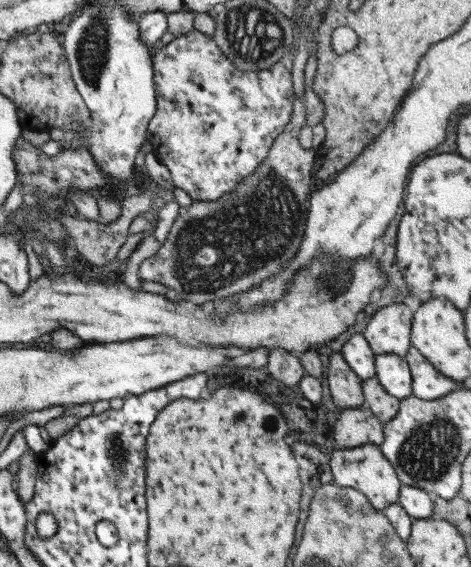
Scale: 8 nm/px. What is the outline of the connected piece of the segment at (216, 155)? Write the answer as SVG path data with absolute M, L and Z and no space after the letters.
M196 29L187 34L175 37L170 43L163 45L160 51L152 57L152 61L154 65L154 85L157 99L154 117L150 119L148 125L149 135L147 136L147 140L152 145L152 152L168 168L175 187L186 191L193 201L216 201L224 193L234 191L244 177L248 177L250 173L256 171L258 165L266 160L266 155L270 153L270 145L274 143L274 139L278 137L279 133L285 130L293 114L294 86L292 85L292 75L280 62L262 71L241 71L241 69L235 67L226 58L226 55L218 48L218 44L216 44L216 40L212 36L199 32Z

